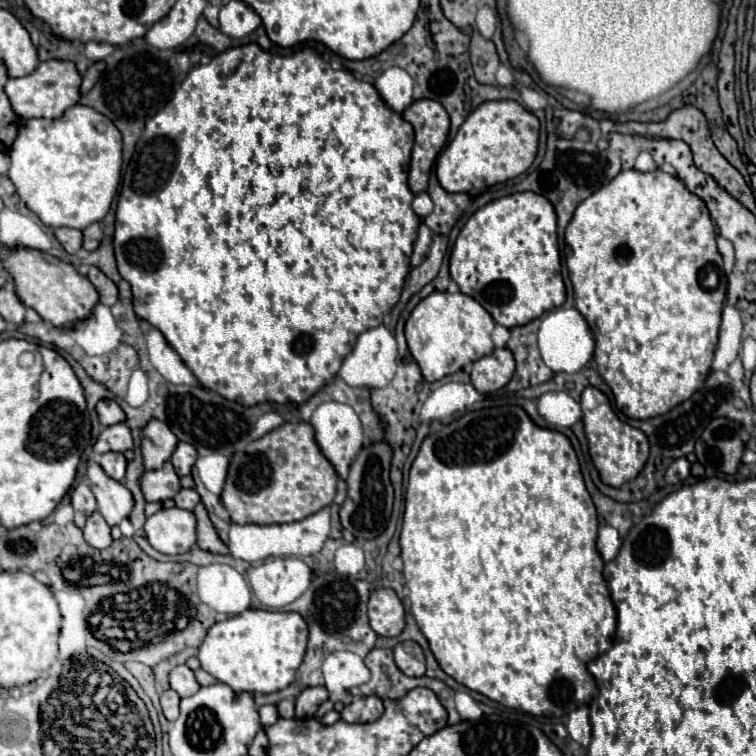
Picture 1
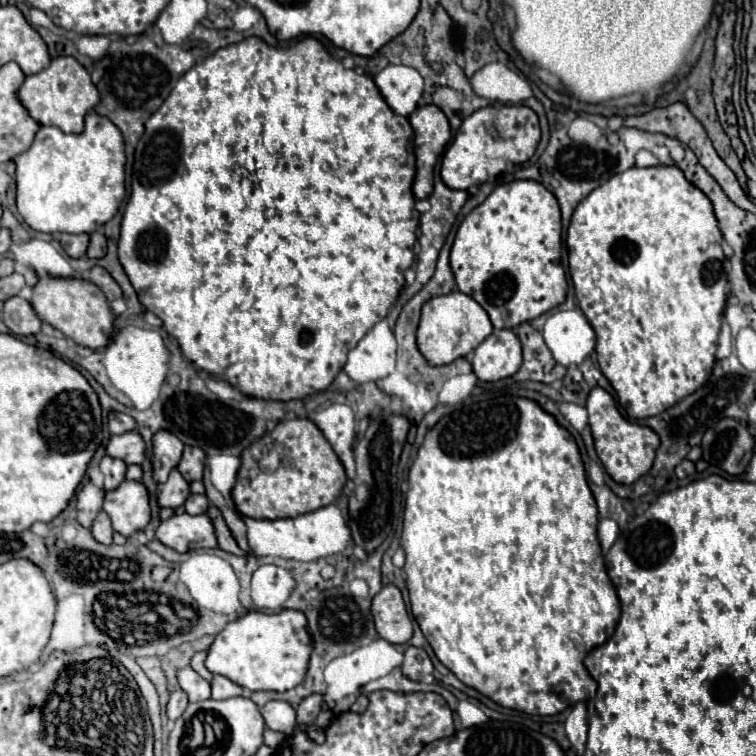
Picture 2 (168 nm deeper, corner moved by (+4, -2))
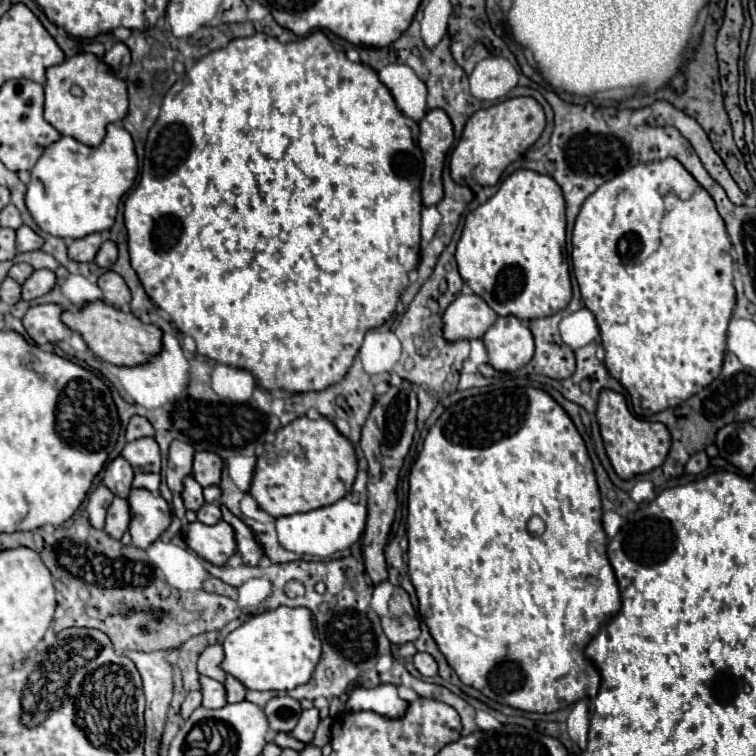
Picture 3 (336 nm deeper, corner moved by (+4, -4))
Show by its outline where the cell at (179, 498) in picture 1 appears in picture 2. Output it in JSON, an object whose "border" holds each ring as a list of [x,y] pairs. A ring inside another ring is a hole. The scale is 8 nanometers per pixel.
{"border":[[[191,495],[185,503],[185,509],[187,509],[189,515],[207,513],[207,507],[209,507],[209,499],[205,495]]]}

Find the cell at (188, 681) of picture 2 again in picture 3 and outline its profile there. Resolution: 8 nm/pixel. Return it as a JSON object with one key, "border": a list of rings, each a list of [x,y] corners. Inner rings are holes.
{"border":[[[199,677],[201,683],[201,695],[203,695],[203,707],[211,707],[211,709],[219,709],[227,703],[225,699],[225,687],[219,681],[213,681],[209,677]]]}

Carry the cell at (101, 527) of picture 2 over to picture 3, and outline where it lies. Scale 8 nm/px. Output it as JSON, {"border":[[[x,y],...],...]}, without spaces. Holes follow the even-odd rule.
{"border":[[[115,497],[109,511],[107,511],[107,521],[105,521],[105,533],[113,539],[121,539],[121,535],[127,531],[129,525],[129,505],[125,499]]]}

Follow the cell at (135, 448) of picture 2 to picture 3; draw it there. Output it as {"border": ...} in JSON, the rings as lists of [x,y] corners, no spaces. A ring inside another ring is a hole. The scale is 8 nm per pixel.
{"border":[[[141,437],[127,443],[121,451],[121,457],[125,457],[137,473],[141,471],[159,473],[161,469],[161,455],[153,437]]]}

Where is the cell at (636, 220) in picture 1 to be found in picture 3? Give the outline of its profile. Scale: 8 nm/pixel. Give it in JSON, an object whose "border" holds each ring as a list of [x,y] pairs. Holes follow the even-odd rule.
{"border":[[[669,157],[663,161],[653,163],[641,163],[631,167],[629,171],[617,175],[615,179],[603,183],[593,195],[585,199],[581,205],[581,211],[577,215],[575,227],[573,227],[573,273],[581,289],[581,297],[585,307],[595,315],[599,331],[601,331],[601,345],[605,349],[605,365],[607,371],[627,389],[631,397],[633,411],[639,417],[649,417],[659,411],[665,411],[669,407],[677,407],[679,403],[687,401],[691,395],[705,389],[715,377],[719,377],[723,355],[725,355],[725,331],[731,319],[731,313],[735,309],[735,289],[733,289],[733,259],[731,259],[731,241],[725,231],[725,223],[721,215],[715,209],[715,203],[711,195],[691,177],[685,167]]]}

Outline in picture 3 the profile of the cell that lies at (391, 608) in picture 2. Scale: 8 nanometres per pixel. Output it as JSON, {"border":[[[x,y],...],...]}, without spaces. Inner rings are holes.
{"border":[[[401,587],[393,589],[391,601],[389,601],[389,613],[385,617],[381,617],[381,627],[387,635],[387,639],[395,645],[411,643],[419,637],[419,633],[421,633],[419,621],[417,621],[415,609],[413,609],[405,589],[401,589]]]}

